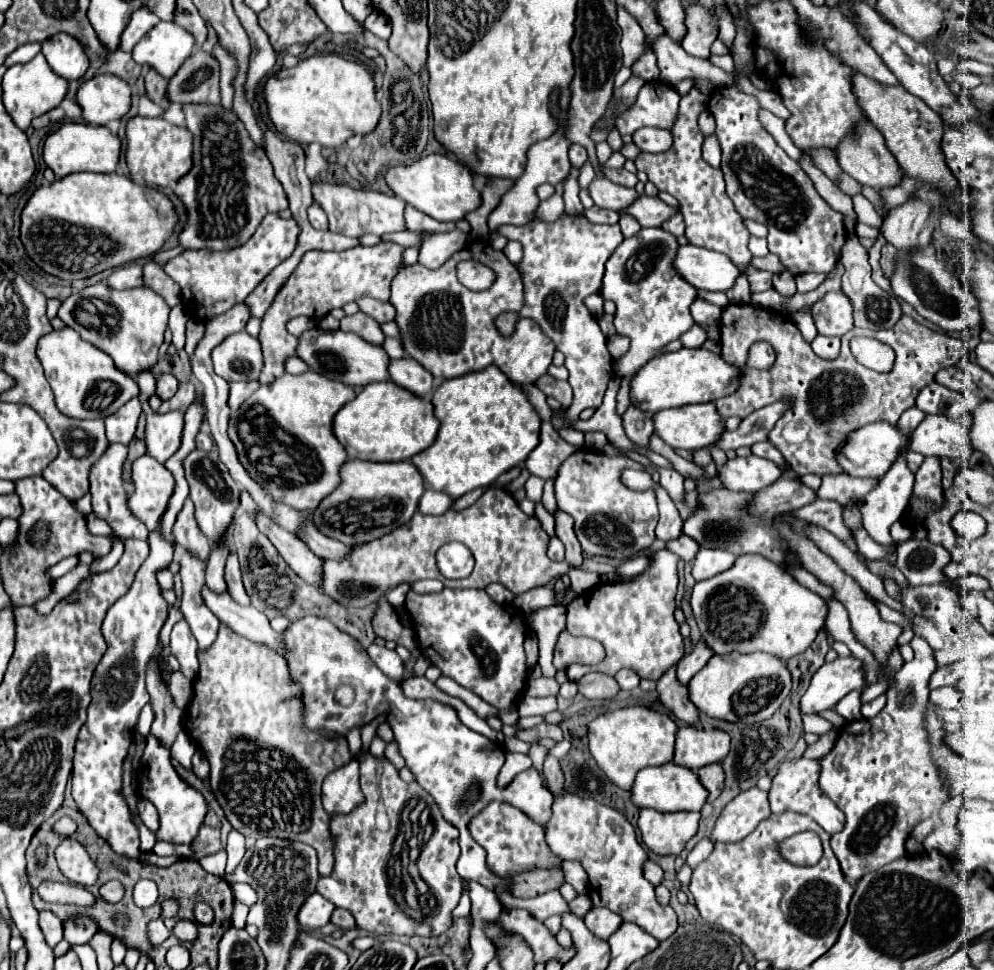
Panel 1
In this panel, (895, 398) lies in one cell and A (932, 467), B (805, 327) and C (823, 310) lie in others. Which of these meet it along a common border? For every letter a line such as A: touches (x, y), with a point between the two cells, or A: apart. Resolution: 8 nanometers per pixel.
A: apart
B: touches (798, 329)
C: touches (845, 332)

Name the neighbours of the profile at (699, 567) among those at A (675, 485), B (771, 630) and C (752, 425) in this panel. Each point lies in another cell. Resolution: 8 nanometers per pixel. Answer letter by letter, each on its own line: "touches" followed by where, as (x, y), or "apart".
A: apart
B: touches (717, 574)
C: apart

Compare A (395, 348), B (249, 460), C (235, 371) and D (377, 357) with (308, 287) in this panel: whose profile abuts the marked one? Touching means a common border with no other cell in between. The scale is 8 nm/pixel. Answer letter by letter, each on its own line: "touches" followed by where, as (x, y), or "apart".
A: apart
B: touches (273, 380)
C: touches (262, 357)
D: touches (296, 346)

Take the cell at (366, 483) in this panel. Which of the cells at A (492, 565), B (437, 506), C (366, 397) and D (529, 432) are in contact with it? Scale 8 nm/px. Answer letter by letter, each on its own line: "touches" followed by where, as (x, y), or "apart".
A: touches (385, 534)
B: touches (420, 498)
C: touches (379, 461)
D: touches (419, 471)

